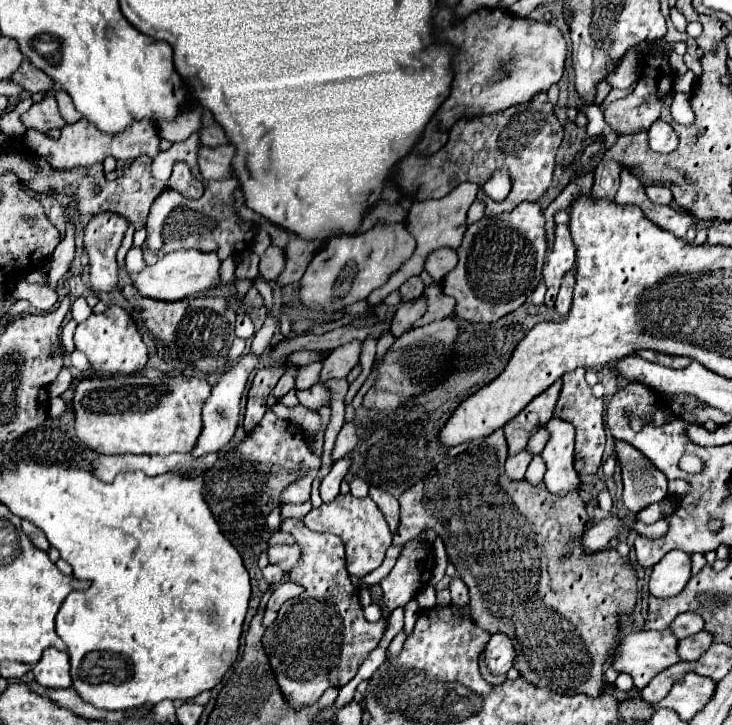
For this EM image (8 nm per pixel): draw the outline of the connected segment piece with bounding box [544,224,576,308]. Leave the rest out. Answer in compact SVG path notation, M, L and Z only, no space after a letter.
M558 224L554 236L556 240L554 240L552 252L548 254L548 260L544 264L544 284L548 286L544 304L548 304L548 308L552 308L556 302L556 292L560 288L562 276L574 268L574 254L576 254L574 242L570 238L570 230L566 224Z

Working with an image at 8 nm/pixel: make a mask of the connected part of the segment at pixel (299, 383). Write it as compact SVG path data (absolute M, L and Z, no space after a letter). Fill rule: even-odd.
M312 362L312 364L300 366L298 374L296 374L296 386L294 388L296 390L308 390L310 386L314 386L318 382L320 368L322 368L322 362Z

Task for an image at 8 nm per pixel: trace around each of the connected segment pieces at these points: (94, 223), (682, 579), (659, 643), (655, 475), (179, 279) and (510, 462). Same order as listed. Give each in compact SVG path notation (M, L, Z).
M96 214L84 230L84 246L90 256L90 280L94 290L118 290L116 252L128 230L128 220L120 214Z
M672 550L654 566L648 584L650 594L656 598L678 596L688 584L690 576L690 556L680 550Z
M670 628L666 630L644 630L644 632L632 632L628 634L614 650L614 656L612 656L612 668L620 674L628 674L632 676L634 680L634 686L638 690L642 690L644 686L648 686L648 682L660 674L662 670L670 668L672 664L676 664L680 658L678 658L678 652L676 652L676 636L672 634Z
M618 440L616 452L624 480L622 502L628 510L636 514L648 508L648 504L660 502L668 494L668 482L664 472L660 472L652 462L648 462L648 458L644 458L634 446Z
M180 250L180 252L164 254L162 258L158 258L156 264L146 266L144 270L140 270L136 274L130 274L130 280L136 286L136 290L140 292L140 296L148 296L152 300L176 302L176 300L194 296L196 292L214 288L214 284L218 282L218 268L220 268L220 260L212 252L206 254L200 250Z
M526 448L522 452L518 452L516 456L510 456L506 460L506 474L508 474L508 478L522 480L524 474L526 474L526 468L530 464L530 460L532 460L532 454Z

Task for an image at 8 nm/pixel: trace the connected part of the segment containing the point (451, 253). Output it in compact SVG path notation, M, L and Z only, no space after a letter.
M452 248L436 250L436 252L432 252L432 254L428 256L428 260L426 260L426 272L428 272L436 282L440 282L440 280L444 280L444 276L456 266L456 260L458 260L456 250L452 250Z

